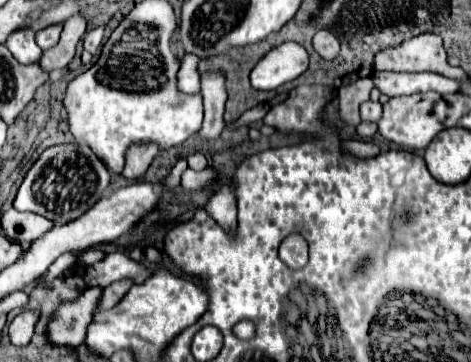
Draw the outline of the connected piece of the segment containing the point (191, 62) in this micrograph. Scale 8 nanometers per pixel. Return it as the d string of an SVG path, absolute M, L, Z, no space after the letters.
M186 53L182 59L182 67L178 71L178 87L182 93L198 93L200 91L200 73L198 73L198 57Z

